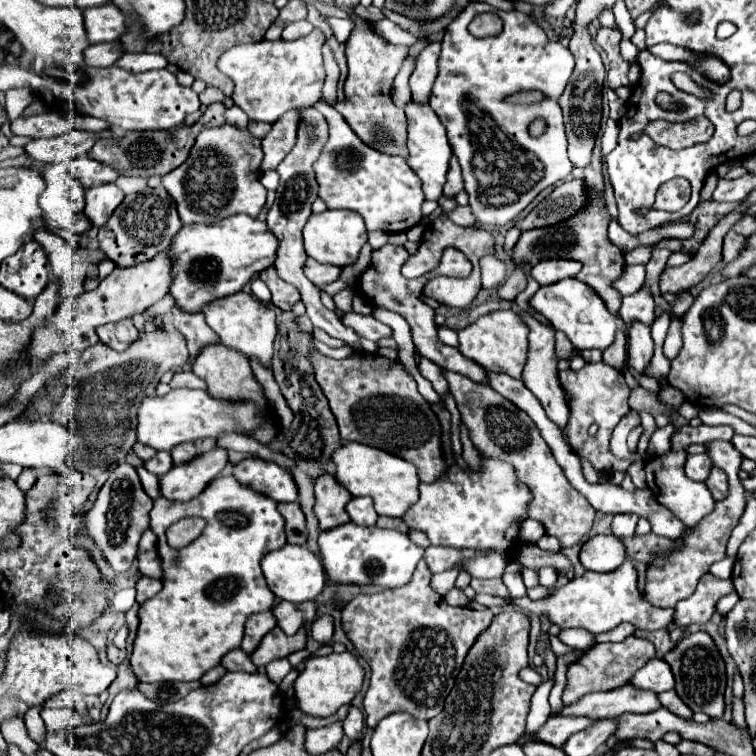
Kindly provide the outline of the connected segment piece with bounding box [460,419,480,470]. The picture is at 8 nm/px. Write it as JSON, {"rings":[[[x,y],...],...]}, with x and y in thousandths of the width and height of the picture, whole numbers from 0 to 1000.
{"rings":[[[611,554],[608,579],[612,590],[611,604],[614,610],[624,619],[624,622],[635,622],[635,601],[622,582],[619,567]]]}

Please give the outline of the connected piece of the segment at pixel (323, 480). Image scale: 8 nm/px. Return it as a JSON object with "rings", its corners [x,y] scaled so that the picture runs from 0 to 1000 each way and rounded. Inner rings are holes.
{"rings":[[[429,627],[415,635],[415,653],[418,667],[415,677],[423,690],[423,701],[439,701],[450,693],[460,693],[463,685],[455,675],[455,669],[463,664],[463,651],[452,646],[439,627]]]}

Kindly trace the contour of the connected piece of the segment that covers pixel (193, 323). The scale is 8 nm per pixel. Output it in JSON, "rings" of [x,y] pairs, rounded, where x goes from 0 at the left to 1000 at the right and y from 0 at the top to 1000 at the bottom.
{"rings":[[[228,407],[230,415],[230,431],[243,442],[249,452],[249,468],[251,479],[278,455],[288,455],[288,444],[283,437],[275,434],[270,418],[246,418],[246,413],[235,413],[235,407]]]}

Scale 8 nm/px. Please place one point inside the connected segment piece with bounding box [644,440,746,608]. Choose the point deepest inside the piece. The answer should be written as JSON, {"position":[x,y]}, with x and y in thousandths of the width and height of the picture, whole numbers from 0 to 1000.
{"position":[885,766]}

